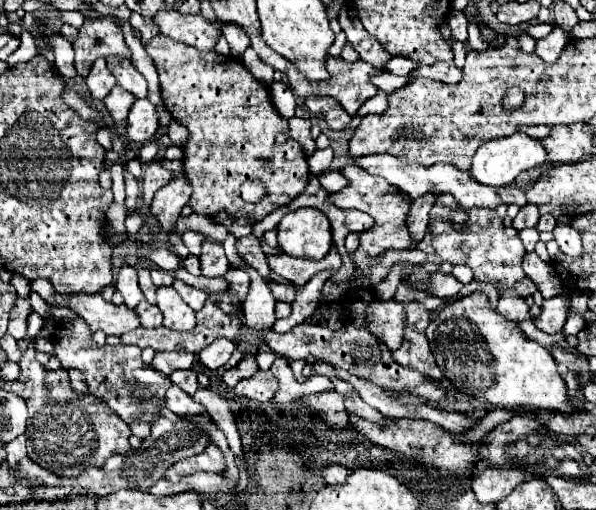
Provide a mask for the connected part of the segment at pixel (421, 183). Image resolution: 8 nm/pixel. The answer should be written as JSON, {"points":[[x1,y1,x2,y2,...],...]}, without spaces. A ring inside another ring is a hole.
{"points":[[367,155,367,157,359,157,357,167,365,169,369,175,377,175,377,177,383,177,387,179,389,183,397,185,401,191,405,191,411,199,417,199,425,193,435,193,435,195,441,195,441,193,453,193,453,197,461,203,463,209,471,209,471,207,491,207,495,209,497,205,505,203,505,205,527,205,527,197,525,193,515,187,515,185,509,185,509,187,499,187,499,189,491,189,491,187,485,187,481,183,477,183,469,173,465,171,459,171,455,165,451,163,435,163,435,165,419,165,419,163,409,163,409,161,401,161,393,155]]}

